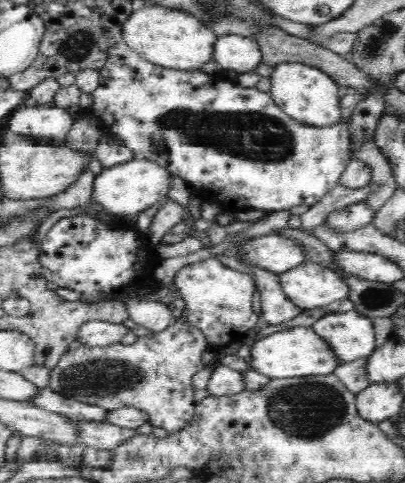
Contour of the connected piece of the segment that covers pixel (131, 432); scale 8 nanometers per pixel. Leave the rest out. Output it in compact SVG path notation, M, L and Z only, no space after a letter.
M84 423L84 431L80 436L80 443L96 449L115 450L123 447L136 436L141 435L135 429L120 427L115 423Z

